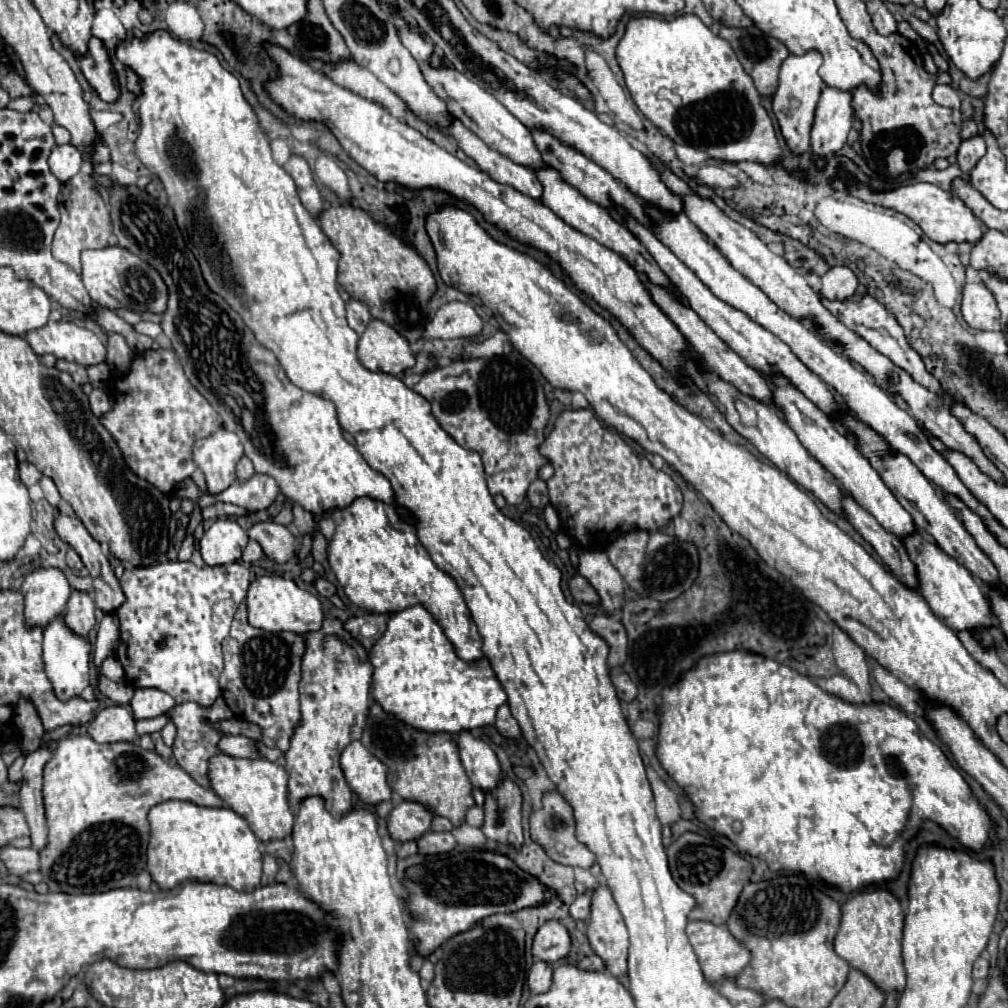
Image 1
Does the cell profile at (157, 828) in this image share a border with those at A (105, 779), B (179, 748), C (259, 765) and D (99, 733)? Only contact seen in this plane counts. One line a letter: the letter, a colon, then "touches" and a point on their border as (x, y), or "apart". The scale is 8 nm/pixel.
A: touches (164, 802)
B: apart
C: touches (246, 821)
D: apart

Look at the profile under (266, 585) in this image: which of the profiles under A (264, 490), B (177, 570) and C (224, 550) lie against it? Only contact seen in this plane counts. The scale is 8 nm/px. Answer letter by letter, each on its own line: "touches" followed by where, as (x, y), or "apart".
A: apart
B: touches (247, 589)
C: apart

